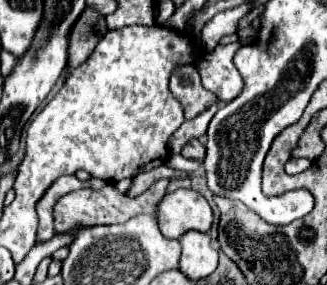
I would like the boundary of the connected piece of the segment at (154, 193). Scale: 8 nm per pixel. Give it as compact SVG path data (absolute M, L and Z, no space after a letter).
M156 180L142 196L136 196L136 198L116 192L116 188L112 184L104 186L100 192L94 192L94 190L70 192L70 194L62 196L58 200L58 204L54 204L54 228L56 228L56 232L68 232L68 230L76 230L76 228L120 224L136 214L156 214L156 204L166 194L166 186L168 186L168 180Z

